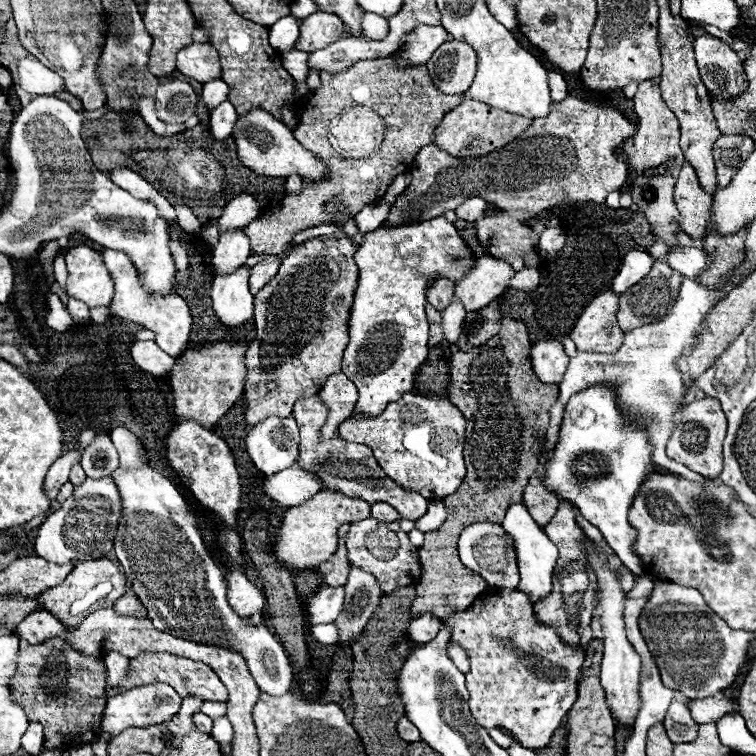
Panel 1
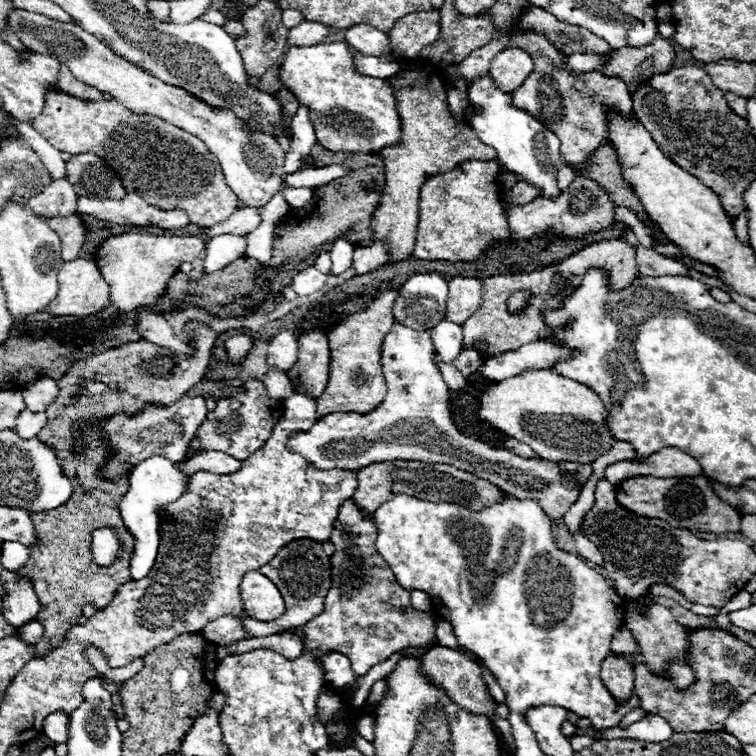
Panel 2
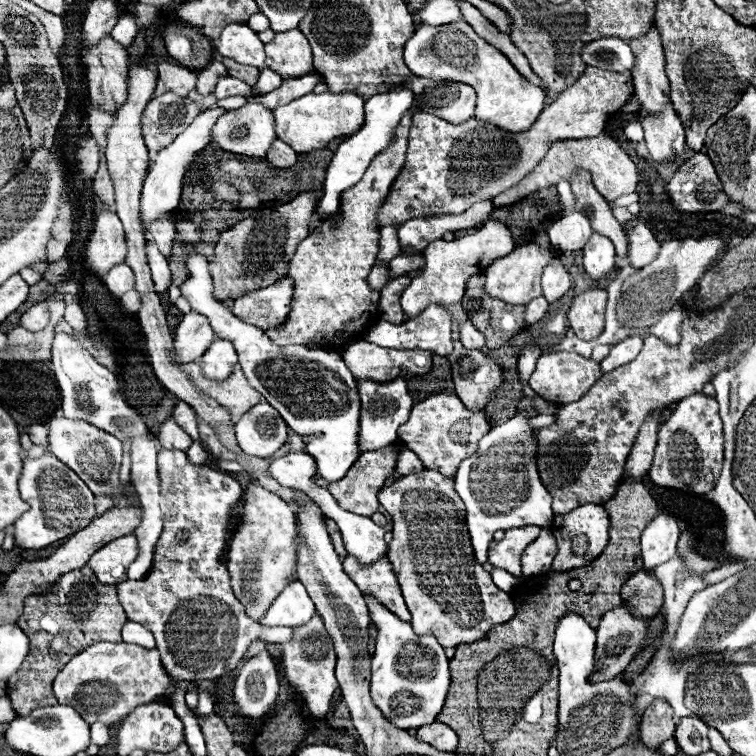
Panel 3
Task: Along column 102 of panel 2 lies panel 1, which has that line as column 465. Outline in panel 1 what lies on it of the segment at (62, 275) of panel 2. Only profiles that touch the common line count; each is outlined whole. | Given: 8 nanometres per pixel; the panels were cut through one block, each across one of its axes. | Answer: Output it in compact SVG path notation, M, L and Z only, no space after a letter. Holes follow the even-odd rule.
M478 258L474 270L456 284L454 296L462 300L466 310L480 310L508 290L514 268L498 258Z

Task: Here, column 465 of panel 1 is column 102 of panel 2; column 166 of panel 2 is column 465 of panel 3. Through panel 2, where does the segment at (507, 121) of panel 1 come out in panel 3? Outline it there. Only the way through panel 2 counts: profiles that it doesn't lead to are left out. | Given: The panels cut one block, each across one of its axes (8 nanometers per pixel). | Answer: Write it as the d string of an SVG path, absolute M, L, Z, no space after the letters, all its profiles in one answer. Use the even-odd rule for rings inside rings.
M588 66L570 88L544 108L530 130L518 134L474 118L454 126L426 112L414 114L406 164L378 210L378 226L400 226L412 216L460 214L474 202L492 200L492 196L512 188L512 184L518 184L532 172L548 152L550 144L566 138L580 140L598 136L608 122L608 116L618 112L630 100L632 90L630 72L616 74ZM452 178L456 178L456 184Z

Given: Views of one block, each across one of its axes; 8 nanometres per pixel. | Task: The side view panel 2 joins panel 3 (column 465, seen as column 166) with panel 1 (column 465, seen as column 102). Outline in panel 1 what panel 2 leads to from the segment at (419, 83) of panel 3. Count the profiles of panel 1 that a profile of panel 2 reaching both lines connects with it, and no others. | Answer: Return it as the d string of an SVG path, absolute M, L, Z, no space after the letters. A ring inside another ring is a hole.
M448 40L432 54L426 68L442 94L464 94L476 74L476 52L460 40Z

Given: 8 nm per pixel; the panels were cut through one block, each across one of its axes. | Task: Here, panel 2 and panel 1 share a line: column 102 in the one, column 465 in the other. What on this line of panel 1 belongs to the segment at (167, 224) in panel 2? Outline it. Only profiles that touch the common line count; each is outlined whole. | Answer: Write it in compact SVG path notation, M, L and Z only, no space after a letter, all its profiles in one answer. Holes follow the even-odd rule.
M468 198L466 202L462 202L458 208L456 208L456 216L460 220L466 220L466 222L474 222L478 220L482 214L484 214L484 208L486 208L486 202L482 198Z

